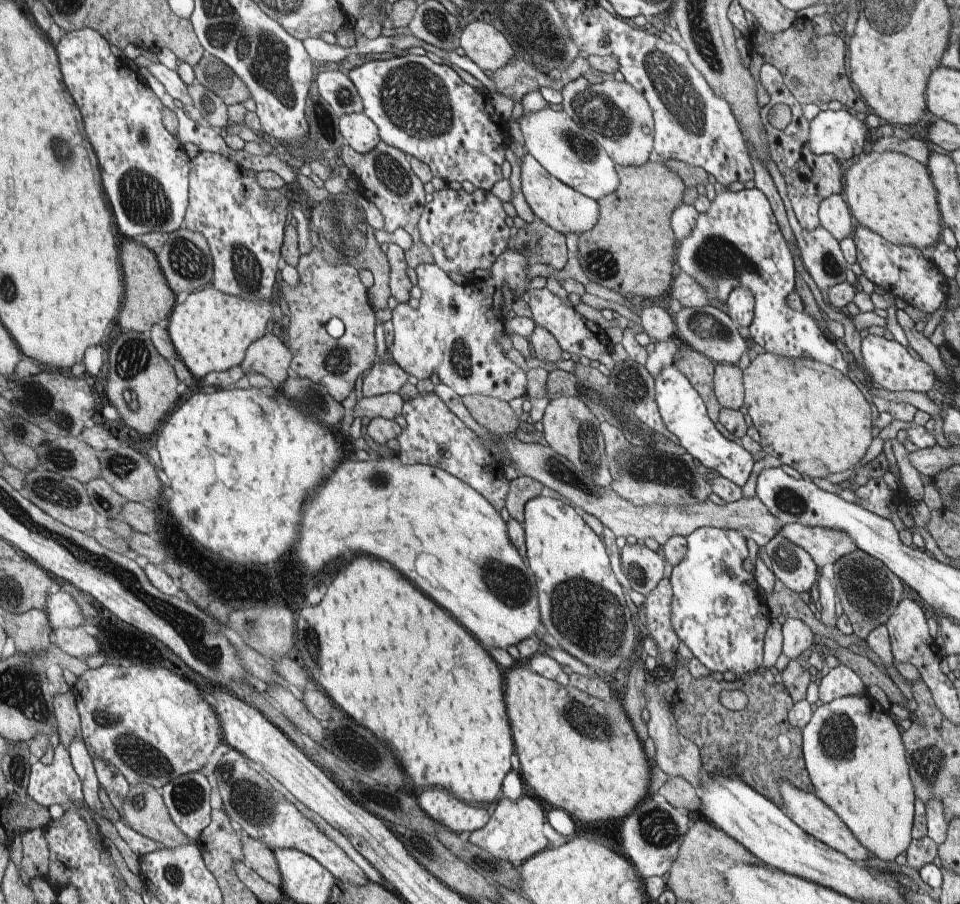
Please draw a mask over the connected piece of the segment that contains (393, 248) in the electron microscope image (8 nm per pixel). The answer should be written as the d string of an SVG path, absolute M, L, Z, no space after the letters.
M388 245L387 259L389 262L389 292L399 303L406 303L410 299L412 283L406 273L408 265L405 259L405 251L399 245Z

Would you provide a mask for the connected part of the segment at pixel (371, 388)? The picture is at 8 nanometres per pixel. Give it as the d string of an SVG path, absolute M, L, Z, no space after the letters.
M393 344L390 346L390 348L387 346L387 359L382 359L380 362L374 363L368 376L364 378L364 397L385 395L386 393L398 393L400 392L400 388L402 388L404 384L408 383L407 380L409 374L406 373L405 370L402 370L402 367L393 359L391 354L392 348Z

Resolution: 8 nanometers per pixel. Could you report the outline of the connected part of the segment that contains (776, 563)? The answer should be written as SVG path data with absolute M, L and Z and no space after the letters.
M782 533L765 544L765 550L777 580L798 594L812 591L819 578L819 566L806 550L790 542Z

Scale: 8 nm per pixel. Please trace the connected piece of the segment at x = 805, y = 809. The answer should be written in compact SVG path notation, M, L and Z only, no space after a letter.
M784 780L779 782L779 791L783 798L783 810L804 832L827 844L831 849L845 854L849 859L863 862L867 861L868 858L876 857L851 833L846 823L841 820L834 810L824 804L814 792L802 791Z

